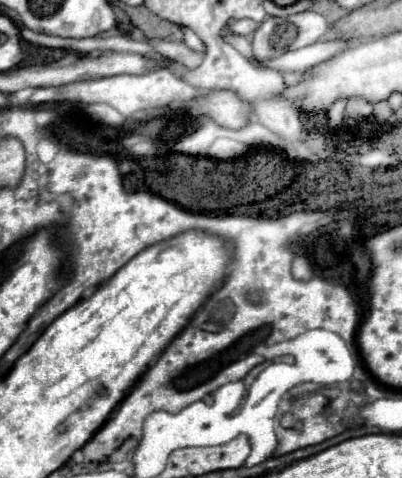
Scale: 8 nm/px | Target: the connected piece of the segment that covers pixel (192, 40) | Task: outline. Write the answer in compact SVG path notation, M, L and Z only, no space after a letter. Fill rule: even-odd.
M184 27L184 43L192 49L192 51L198 51L198 53L204 53L204 45L200 41L200 37L192 31L192 29L186 29Z

